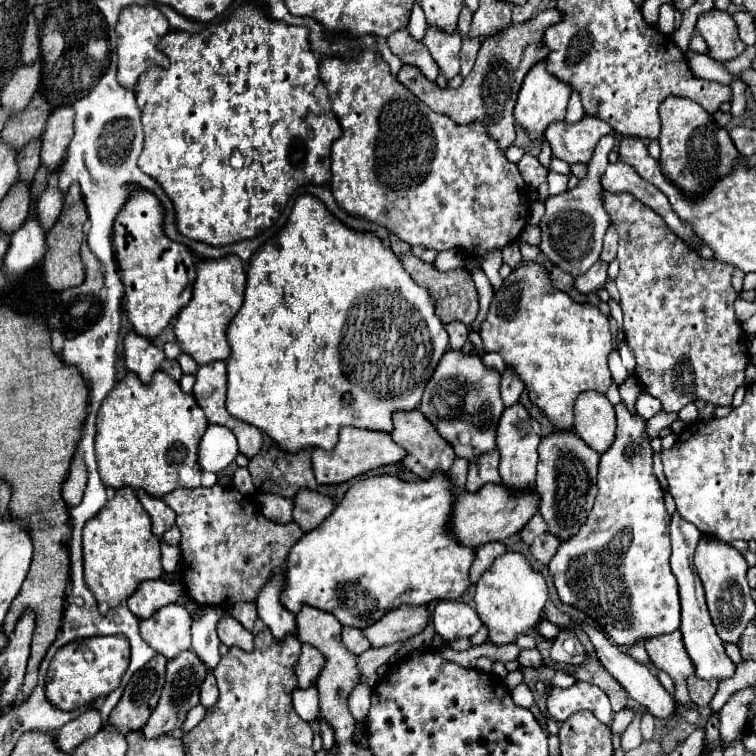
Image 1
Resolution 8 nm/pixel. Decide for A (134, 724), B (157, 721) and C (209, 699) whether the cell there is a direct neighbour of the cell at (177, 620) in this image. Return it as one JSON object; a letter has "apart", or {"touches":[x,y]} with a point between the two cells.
{"A":{"touches":[163,655]},"B":{"touches":[179,654]},"C":"apart"}

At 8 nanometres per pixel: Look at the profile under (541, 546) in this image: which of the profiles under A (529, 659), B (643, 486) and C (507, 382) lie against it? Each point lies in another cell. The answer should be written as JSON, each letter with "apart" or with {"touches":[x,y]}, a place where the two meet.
{"A":"apart","B":{"touches":[554,553]},"C":"apart"}

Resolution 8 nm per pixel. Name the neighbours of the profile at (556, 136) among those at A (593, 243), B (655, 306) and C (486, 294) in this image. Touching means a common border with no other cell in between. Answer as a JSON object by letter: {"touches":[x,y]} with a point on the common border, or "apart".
{"A":{"touches":[596,146]},"B":"apart","C":"apart"}

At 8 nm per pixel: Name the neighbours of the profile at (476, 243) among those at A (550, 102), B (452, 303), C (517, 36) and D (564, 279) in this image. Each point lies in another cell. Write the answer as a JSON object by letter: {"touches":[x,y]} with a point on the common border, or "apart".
{"A":"apart","B":{"touches":[401,240]},"C":{"touches":[448,116]},"D":"apart"}

